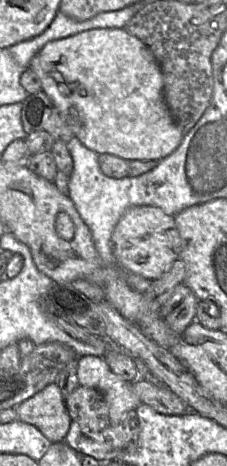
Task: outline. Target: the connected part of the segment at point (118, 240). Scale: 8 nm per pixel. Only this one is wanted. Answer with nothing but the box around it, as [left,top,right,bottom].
[112,206,181,280]

